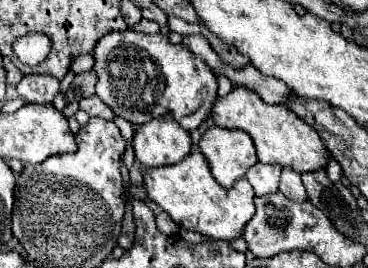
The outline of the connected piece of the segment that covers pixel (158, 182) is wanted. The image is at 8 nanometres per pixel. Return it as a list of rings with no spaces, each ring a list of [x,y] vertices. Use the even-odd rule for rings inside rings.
[[[192,149],[180,163],[150,167],[144,171],[144,189],[180,227],[202,233],[210,239],[234,239],[242,235],[244,225],[254,215],[254,189],[242,177],[232,189],[224,189],[212,177],[206,157]]]

